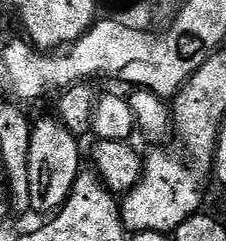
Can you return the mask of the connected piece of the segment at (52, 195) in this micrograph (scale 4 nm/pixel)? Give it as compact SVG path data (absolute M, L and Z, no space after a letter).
M57 118L34 120L32 146L28 146L28 182L30 183L30 212L54 214L65 204L82 164L82 152L78 149L79 137L74 136Z

